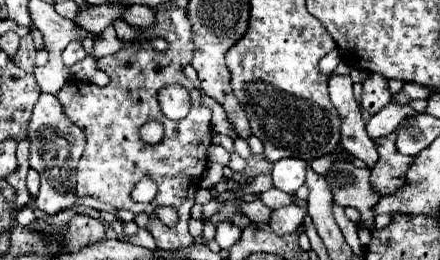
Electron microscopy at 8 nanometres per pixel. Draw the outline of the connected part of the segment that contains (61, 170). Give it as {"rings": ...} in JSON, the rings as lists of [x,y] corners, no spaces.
{"rings":[[[40,93],[40,99],[34,107],[32,119],[30,119],[30,167],[40,173],[42,187],[36,195],[36,207],[44,213],[58,213],[66,207],[72,207],[76,203],[76,165],[84,151],[84,133],[62,115],[62,105],[58,103],[56,95]]]}

